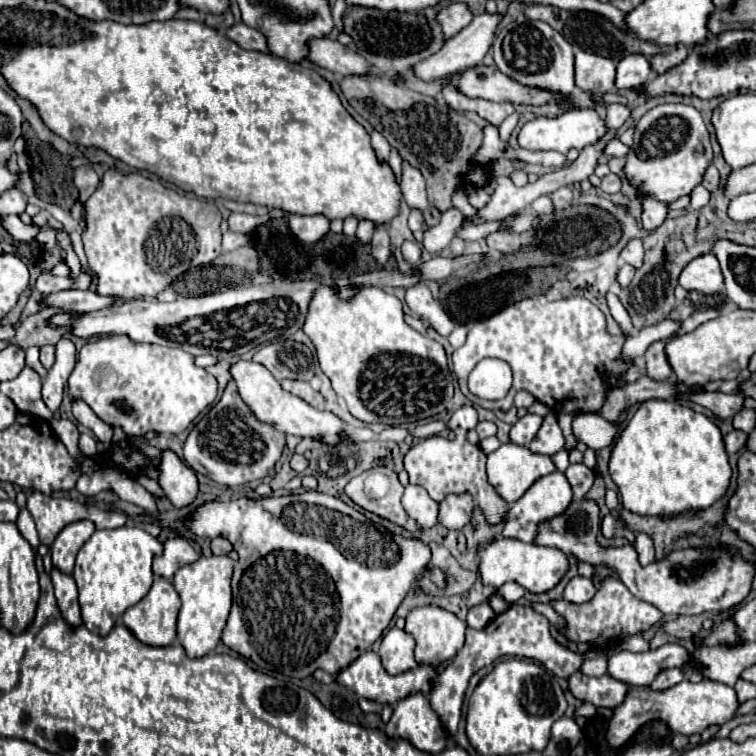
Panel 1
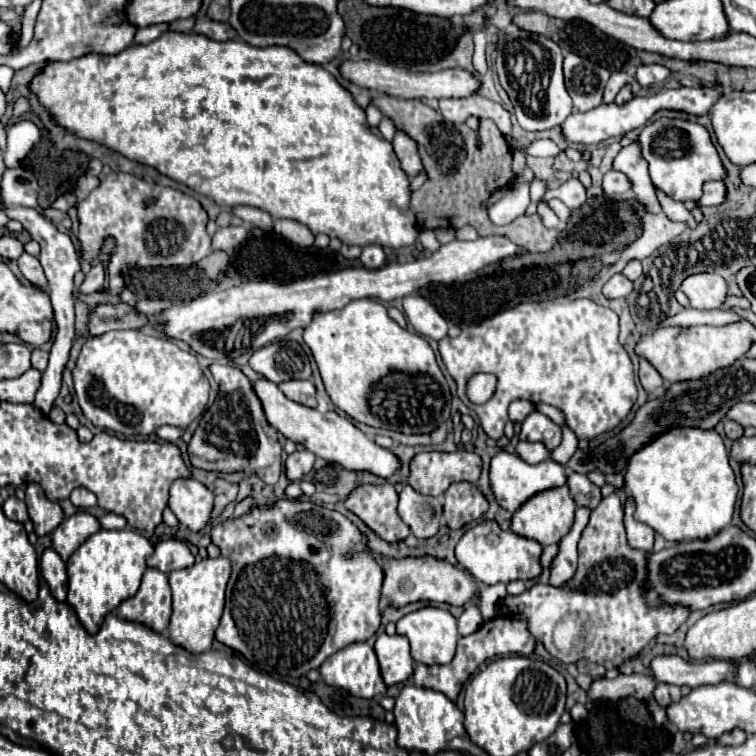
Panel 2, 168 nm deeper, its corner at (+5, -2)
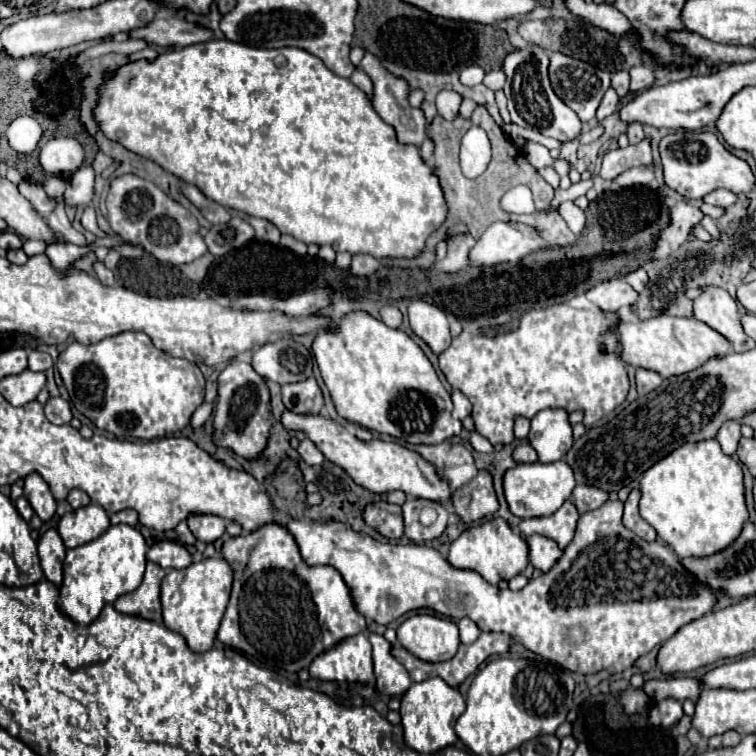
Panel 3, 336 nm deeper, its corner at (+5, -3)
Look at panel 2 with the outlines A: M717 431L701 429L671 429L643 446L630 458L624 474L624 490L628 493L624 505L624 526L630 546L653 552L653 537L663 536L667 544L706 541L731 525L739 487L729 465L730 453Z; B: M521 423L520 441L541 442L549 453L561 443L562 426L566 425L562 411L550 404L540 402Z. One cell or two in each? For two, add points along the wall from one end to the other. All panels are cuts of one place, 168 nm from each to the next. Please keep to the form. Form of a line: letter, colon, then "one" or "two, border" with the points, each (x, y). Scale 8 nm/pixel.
A: two, border (628, 495), (633, 499), (635, 506), (633, 516), (646, 523), (657, 535)
B: two, border (536, 410), (552, 419), (561, 428)

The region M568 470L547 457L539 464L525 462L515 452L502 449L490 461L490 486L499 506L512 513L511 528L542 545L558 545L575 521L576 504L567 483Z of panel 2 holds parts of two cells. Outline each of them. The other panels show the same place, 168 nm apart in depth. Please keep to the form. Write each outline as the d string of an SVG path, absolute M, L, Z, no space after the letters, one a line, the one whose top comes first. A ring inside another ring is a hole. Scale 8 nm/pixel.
M502 449L495 453L490 461L490 486L499 506L514 513L530 498L539 493L559 488L567 483L568 470L564 465L555 462L553 458L547 457L539 464L531 465L525 462L515 452Z
M560 486L537 494L527 500L517 512L512 513L510 530L542 545L558 545L558 542L571 531L575 521L575 512L576 504L568 486Z

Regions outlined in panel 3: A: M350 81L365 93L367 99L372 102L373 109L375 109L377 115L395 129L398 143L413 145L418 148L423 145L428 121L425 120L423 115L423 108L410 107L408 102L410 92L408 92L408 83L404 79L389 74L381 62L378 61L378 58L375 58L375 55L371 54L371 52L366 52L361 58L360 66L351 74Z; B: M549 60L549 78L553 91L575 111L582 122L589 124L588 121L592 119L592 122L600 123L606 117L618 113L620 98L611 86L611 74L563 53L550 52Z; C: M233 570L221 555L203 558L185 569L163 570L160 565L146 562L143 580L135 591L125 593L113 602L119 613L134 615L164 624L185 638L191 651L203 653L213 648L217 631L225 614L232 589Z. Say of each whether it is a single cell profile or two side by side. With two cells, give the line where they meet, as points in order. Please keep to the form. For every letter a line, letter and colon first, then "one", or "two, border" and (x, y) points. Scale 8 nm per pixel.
A: two, border (359, 66), (372, 82), (372, 101)
B: two, border (610, 85), (598, 104), (595, 112), (596, 120)
C: two, border (167, 571), (161, 580), (159, 590), (162, 620), (164, 623)

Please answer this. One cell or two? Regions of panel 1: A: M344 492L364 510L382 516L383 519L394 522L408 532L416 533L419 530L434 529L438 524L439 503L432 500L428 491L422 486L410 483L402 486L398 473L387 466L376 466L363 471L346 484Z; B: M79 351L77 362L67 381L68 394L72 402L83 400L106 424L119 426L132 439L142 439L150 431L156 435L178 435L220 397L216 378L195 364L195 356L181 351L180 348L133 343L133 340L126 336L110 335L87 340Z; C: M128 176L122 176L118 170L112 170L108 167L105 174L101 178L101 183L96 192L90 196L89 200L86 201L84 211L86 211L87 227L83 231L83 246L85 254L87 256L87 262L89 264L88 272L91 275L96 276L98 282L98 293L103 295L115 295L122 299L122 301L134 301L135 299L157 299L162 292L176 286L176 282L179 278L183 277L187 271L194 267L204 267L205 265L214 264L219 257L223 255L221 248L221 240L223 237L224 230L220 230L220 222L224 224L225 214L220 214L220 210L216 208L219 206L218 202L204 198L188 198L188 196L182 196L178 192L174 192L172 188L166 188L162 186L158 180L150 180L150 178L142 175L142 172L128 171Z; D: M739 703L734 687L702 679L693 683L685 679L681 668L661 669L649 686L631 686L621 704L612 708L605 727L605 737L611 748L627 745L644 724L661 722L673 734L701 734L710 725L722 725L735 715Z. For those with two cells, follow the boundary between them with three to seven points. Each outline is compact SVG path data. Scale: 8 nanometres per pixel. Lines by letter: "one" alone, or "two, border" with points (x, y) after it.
A: two, border (405, 486), (400, 503), (420, 529)
B: one
C: one
D: two, border (684, 679), (663, 689), (656, 690), (648, 687)

